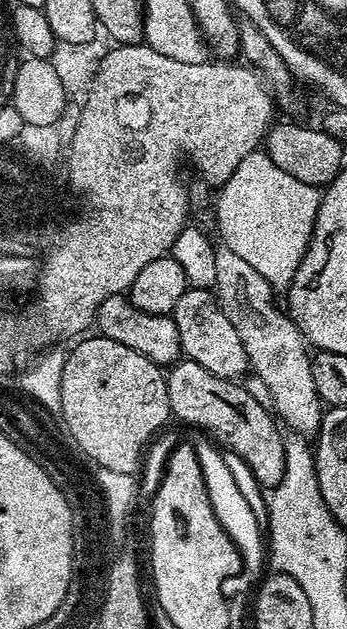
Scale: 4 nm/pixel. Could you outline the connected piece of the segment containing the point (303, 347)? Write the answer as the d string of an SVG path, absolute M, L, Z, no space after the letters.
M226 248L216 249L216 266L214 296L219 301L221 312L225 312L229 319L229 324L237 328L237 336L241 336L247 363L254 377L259 378L265 388L269 388L271 406L278 421L288 431L308 440L314 439L319 433L325 406L320 402L313 384L312 355L307 354L308 343L285 313L284 307L275 303L276 287L271 286L269 280L257 272L257 268L241 260L237 252Z

